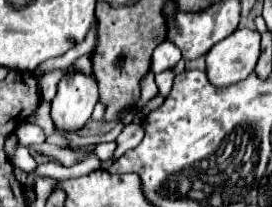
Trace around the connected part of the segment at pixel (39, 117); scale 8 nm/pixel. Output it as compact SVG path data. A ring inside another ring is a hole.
M42 101L40 107L36 109L36 113L32 113L26 121L40 126L46 136L58 133L50 114L50 102Z

